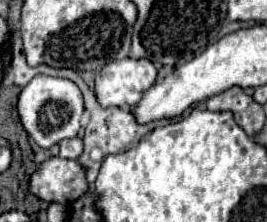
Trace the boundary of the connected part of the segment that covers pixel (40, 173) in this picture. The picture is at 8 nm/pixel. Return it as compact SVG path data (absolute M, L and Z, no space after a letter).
M54 156L30 176L30 190L46 202L70 206L88 192L86 170L78 164L78 160Z

